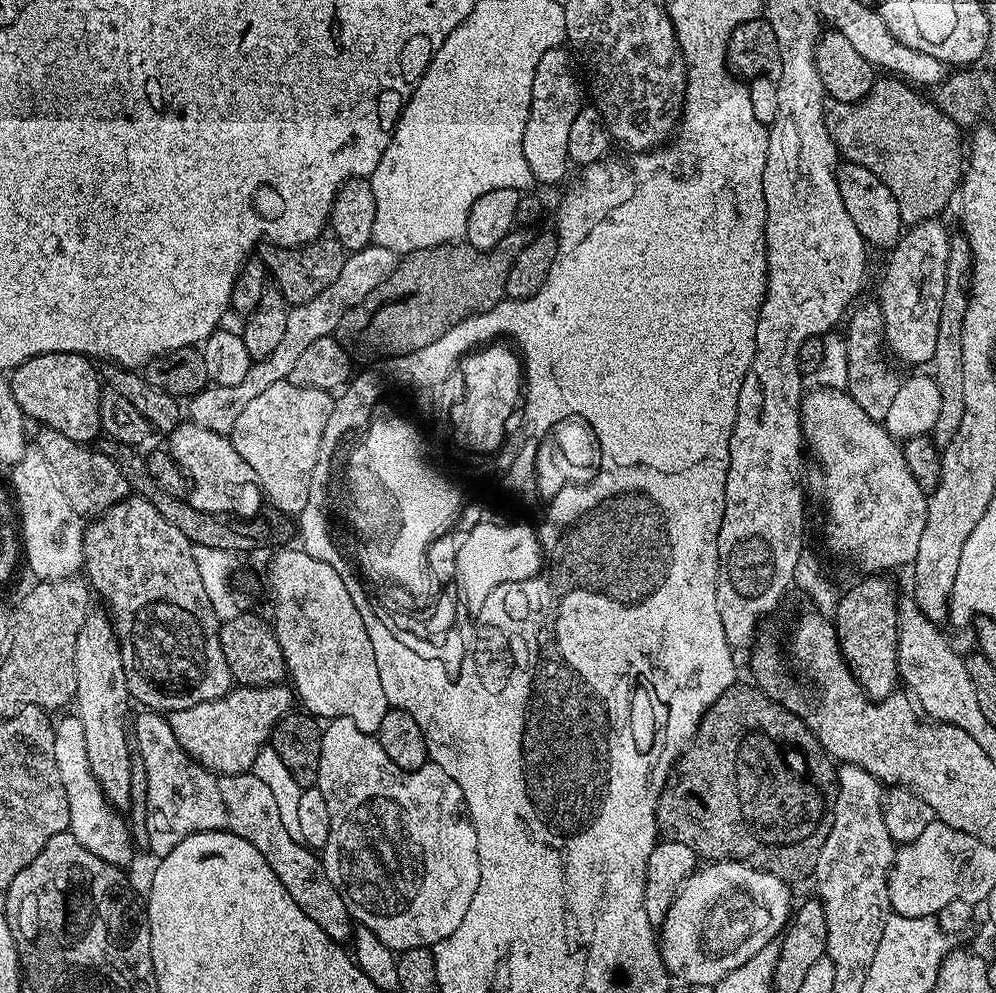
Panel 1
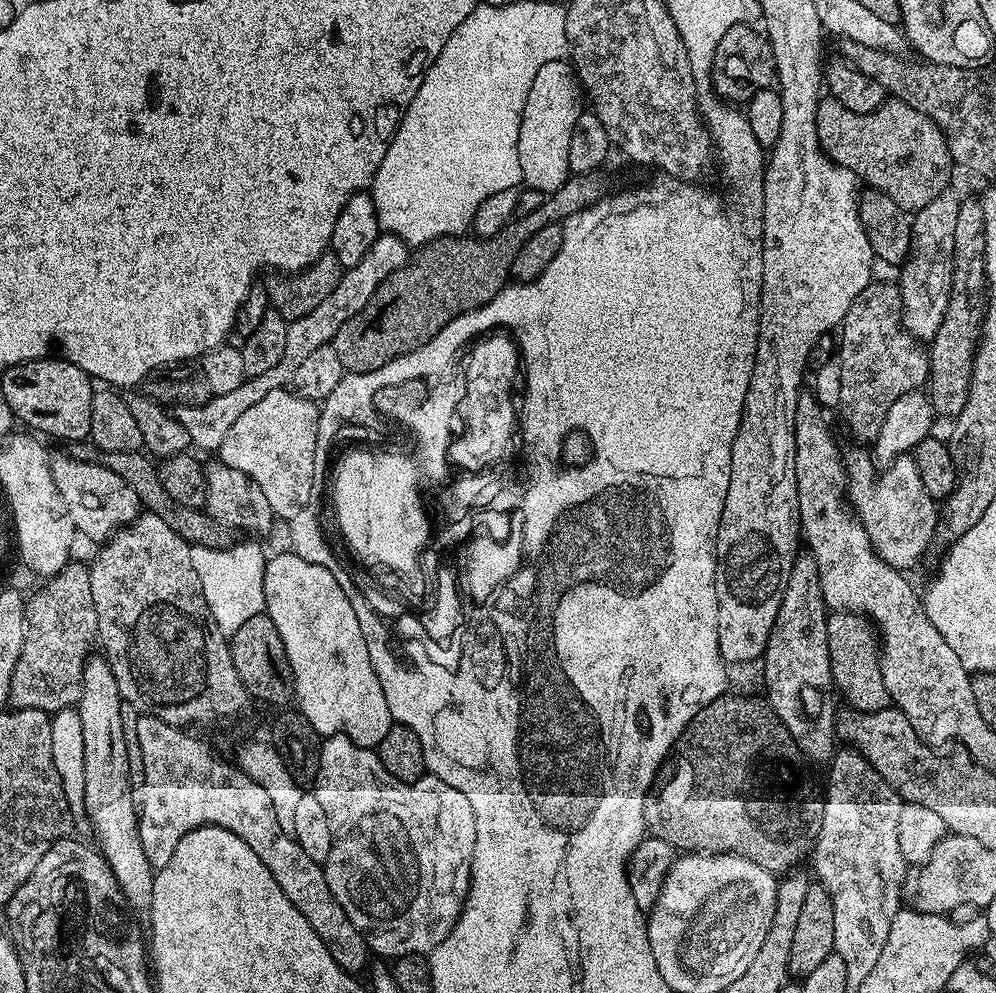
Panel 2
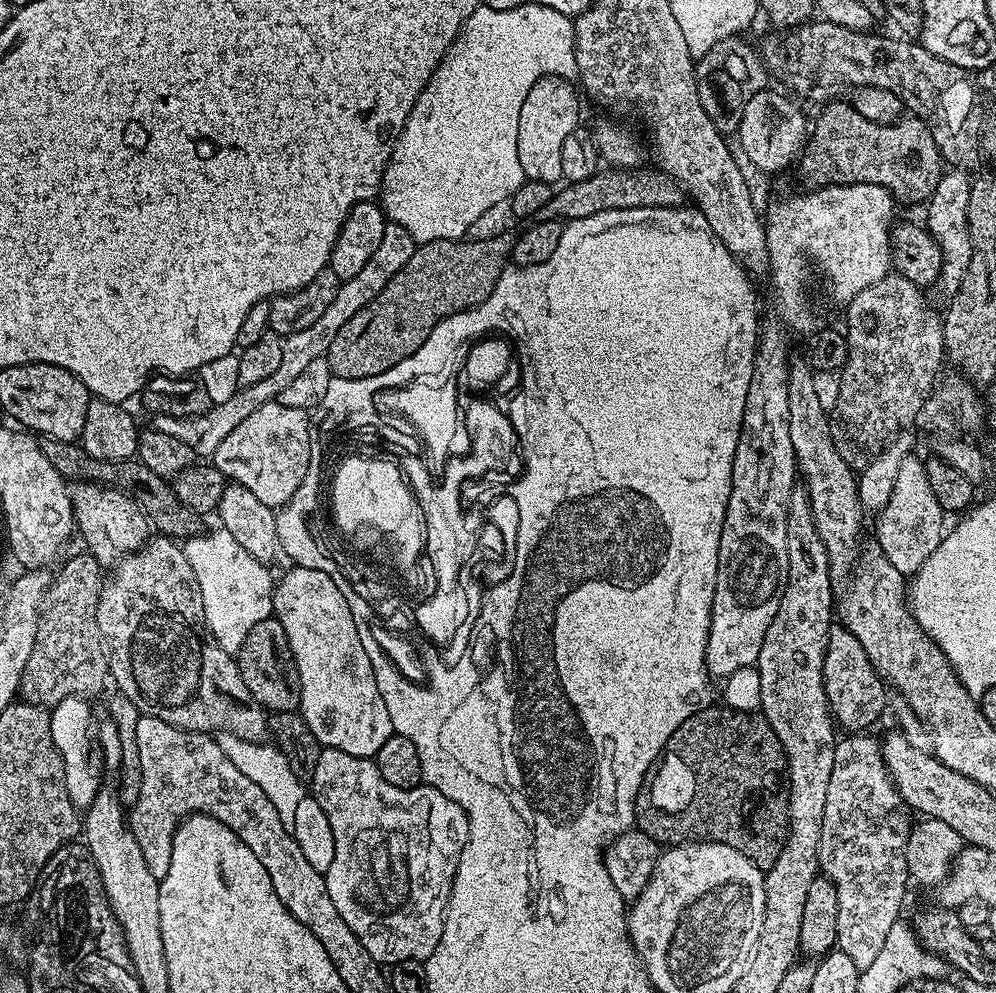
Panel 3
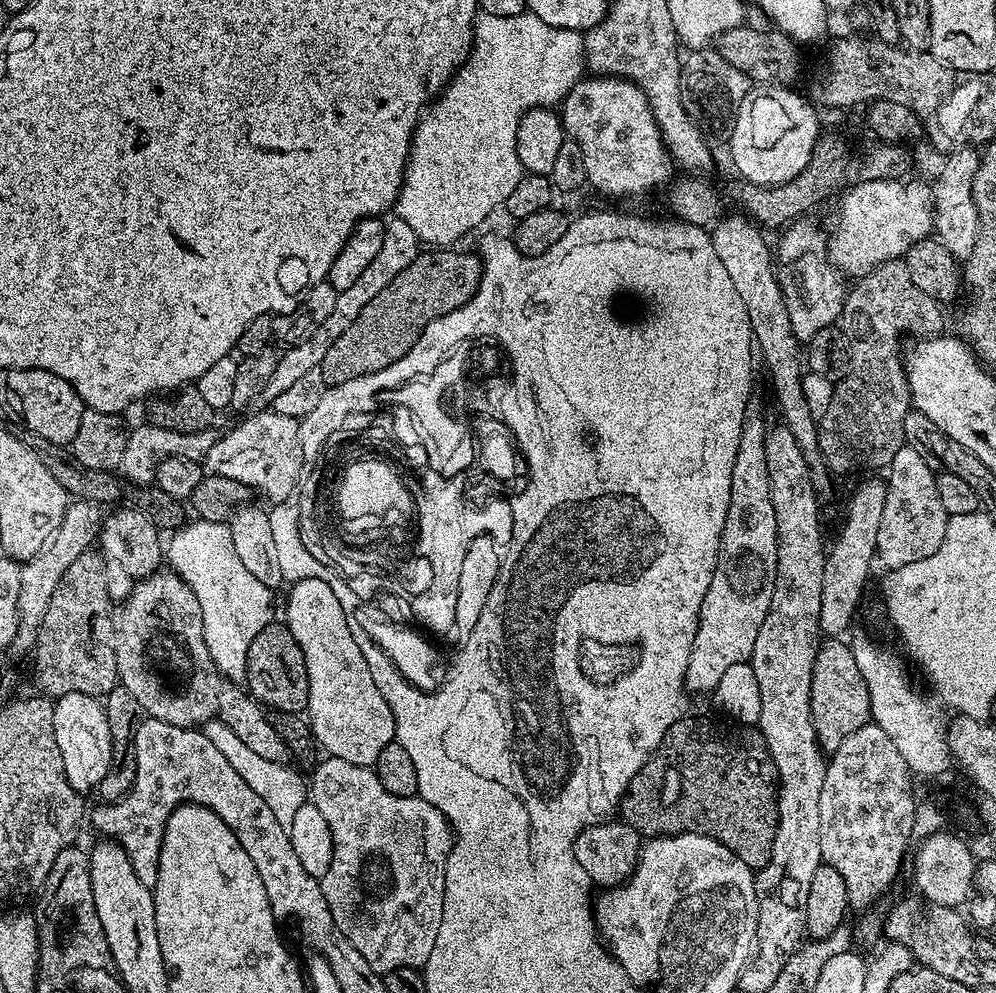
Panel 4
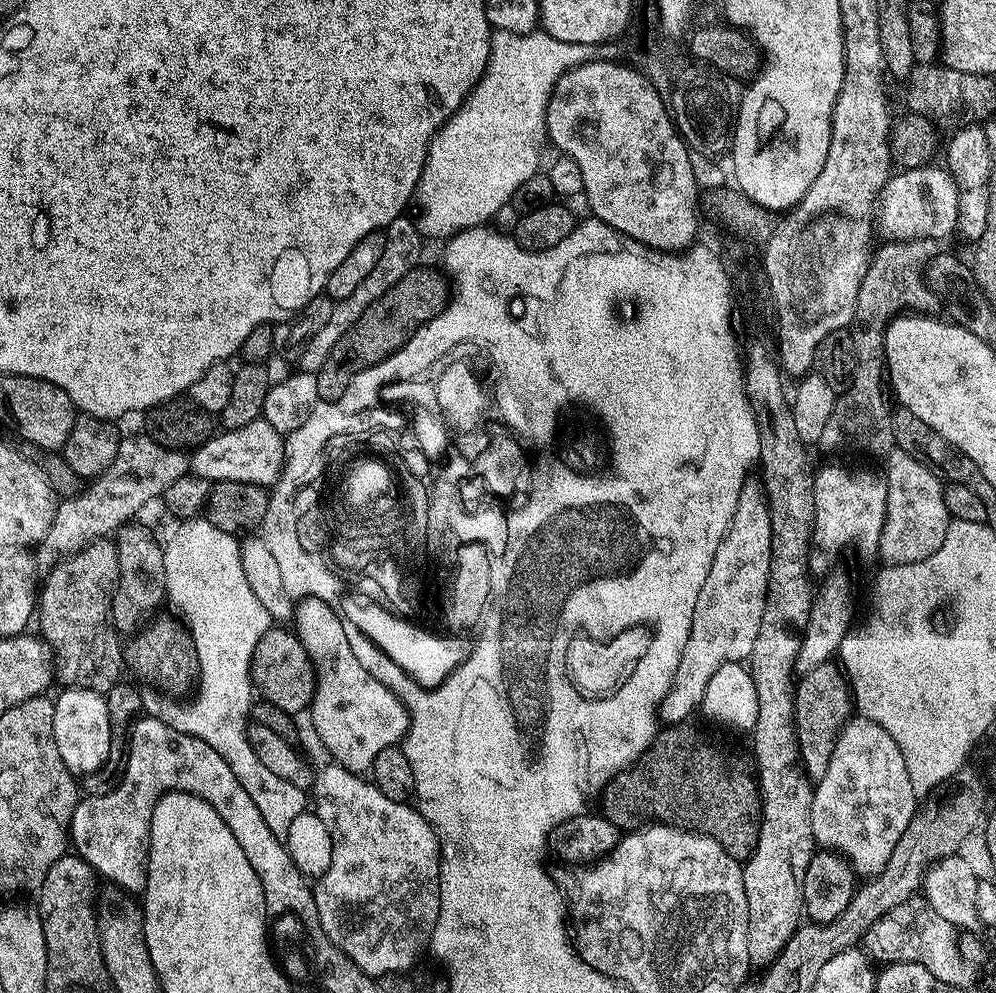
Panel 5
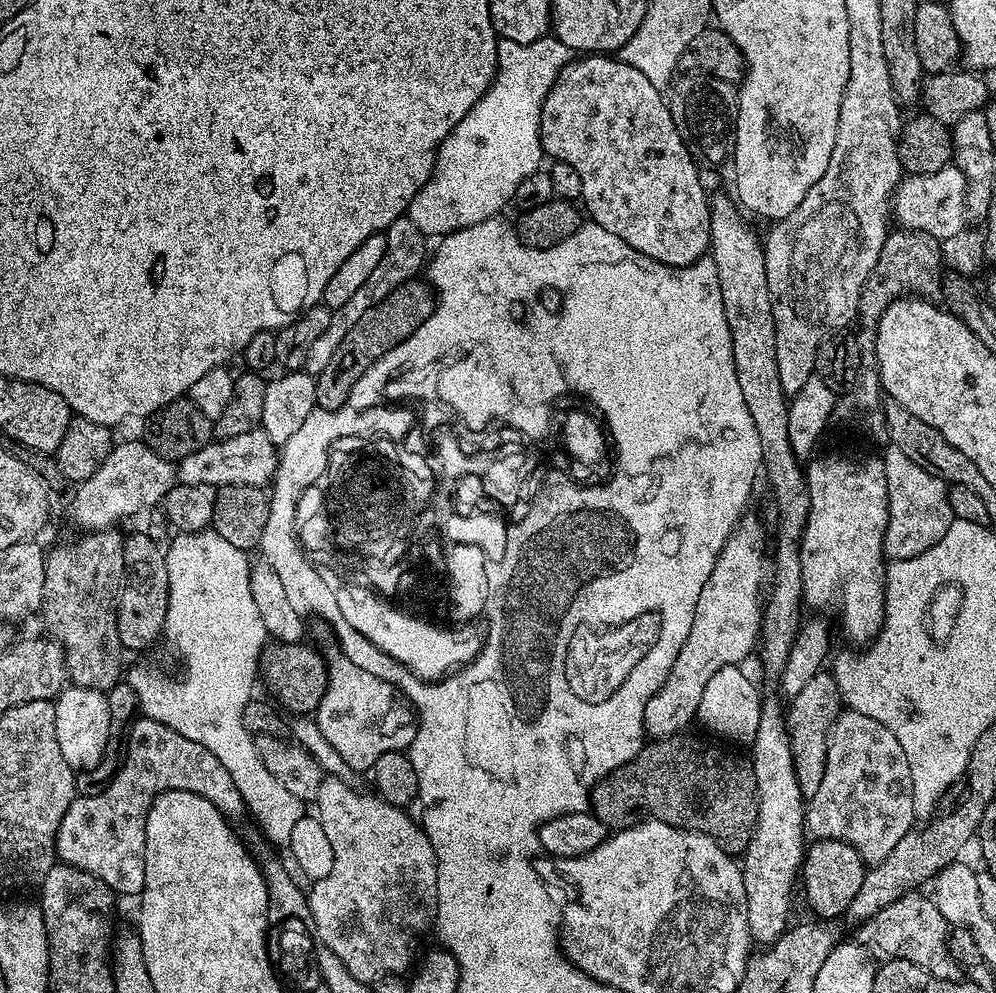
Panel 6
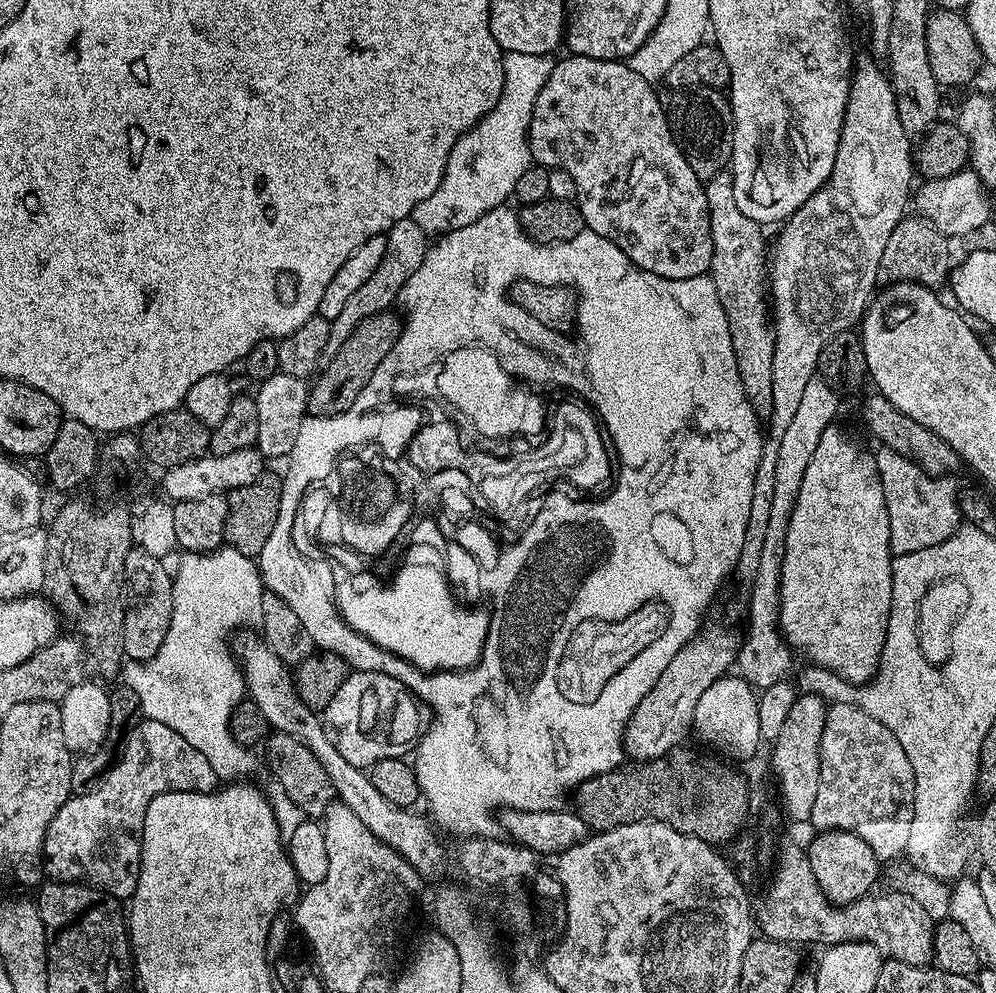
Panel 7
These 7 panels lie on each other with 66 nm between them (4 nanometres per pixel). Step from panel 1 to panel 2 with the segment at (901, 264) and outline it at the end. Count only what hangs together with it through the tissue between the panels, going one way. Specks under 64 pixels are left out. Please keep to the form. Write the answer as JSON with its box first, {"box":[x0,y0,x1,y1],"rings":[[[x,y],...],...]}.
{"box":[898,190,961,342],"rings":[[[945,190],[934,198],[934,202],[926,202],[920,212],[915,213],[912,220],[912,248],[914,251],[904,261],[899,269],[900,280],[898,287],[902,297],[902,319],[908,335],[914,340],[931,342],[934,334],[938,334],[938,326],[942,326],[942,314],[946,314],[948,295],[952,289],[952,265],[954,263],[950,253],[954,246],[954,226],[958,223],[958,210],[961,206],[959,199],[951,196],[951,191]]]}

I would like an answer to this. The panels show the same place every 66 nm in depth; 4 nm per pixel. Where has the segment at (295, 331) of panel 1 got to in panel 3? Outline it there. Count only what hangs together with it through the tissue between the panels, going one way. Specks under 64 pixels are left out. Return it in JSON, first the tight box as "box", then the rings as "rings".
{"box":[166,222,417,457],"rings":[[[389,222],[382,234],[382,243],[378,250],[374,250],[374,258],[370,258],[370,262],[366,262],[366,266],[362,266],[361,272],[354,274],[354,278],[341,283],[338,295],[334,297],[334,302],[330,302],[330,307],[324,311],[322,318],[318,318],[314,326],[298,330],[298,334],[283,337],[282,362],[278,365],[278,370],[274,370],[274,374],[262,378],[262,382],[254,382],[254,386],[241,388],[234,394],[234,398],[215,405],[206,414],[195,418],[169,419],[166,431],[189,444],[197,457],[211,457],[222,438],[226,438],[226,434],[230,434],[234,426],[239,426],[245,418],[250,418],[250,414],[254,414],[258,406],[273,403],[282,394],[282,390],[286,390],[286,386],[290,386],[290,382],[294,382],[294,378],[298,378],[298,374],[302,374],[302,370],[310,366],[310,362],[321,359],[327,353],[330,342],[334,342],[334,334],[338,334],[338,330],[342,330],[342,326],[346,326],[346,322],[350,322],[350,318],[354,318],[358,310],[369,304],[380,293],[382,286],[386,286],[386,282],[390,282],[390,278],[394,278],[394,274],[398,274],[398,270],[402,270],[406,262],[410,262],[417,247],[416,240],[410,238],[410,234],[402,230],[402,226]]]}

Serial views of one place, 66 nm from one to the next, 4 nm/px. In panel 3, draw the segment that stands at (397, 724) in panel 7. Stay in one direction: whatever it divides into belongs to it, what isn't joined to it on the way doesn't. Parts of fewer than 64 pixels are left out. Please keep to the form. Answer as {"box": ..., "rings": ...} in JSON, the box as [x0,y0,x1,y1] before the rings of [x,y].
{"box":[272,567,394,757],"rings":[[[289,567],[289,572],[284,577],[275,581],[272,590],[272,611],[274,617],[282,624],[286,632],[286,641],[289,642],[290,654],[296,663],[298,678],[300,679],[300,704],[298,711],[303,716],[306,726],[310,726],[310,730],[314,730],[314,738],[318,738],[321,746],[326,748],[334,748],[336,750],[346,750],[346,754],[354,754],[355,756],[375,757],[378,750],[382,750],[382,746],[386,743],[386,738],[394,735],[392,723],[390,722],[390,713],[386,710],[386,702],[382,702],[382,694],[378,694],[378,682],[374,682],[374,666],[370,666],[370,658],[366,654],[366,650],[362,650],[362,638],[358,638],[357,624],[358,616],[350,614],[351,603],[347,595],[338,590],[338,586],[330,574],[324,568],[298,568]]]}

